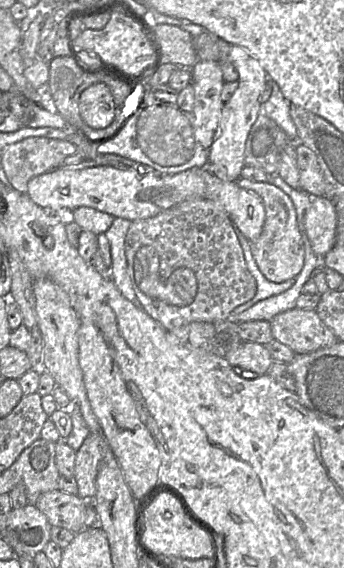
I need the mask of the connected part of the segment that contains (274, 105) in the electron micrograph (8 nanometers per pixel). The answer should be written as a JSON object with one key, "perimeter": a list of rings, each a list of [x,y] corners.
{"perimeter":[[[267,75],[271,86],[270,98],[260,107],[260,113],[272,119],[291,139],[297,141],[297,130],[290,116],[291,103],[284,97],[278,84]]]}

